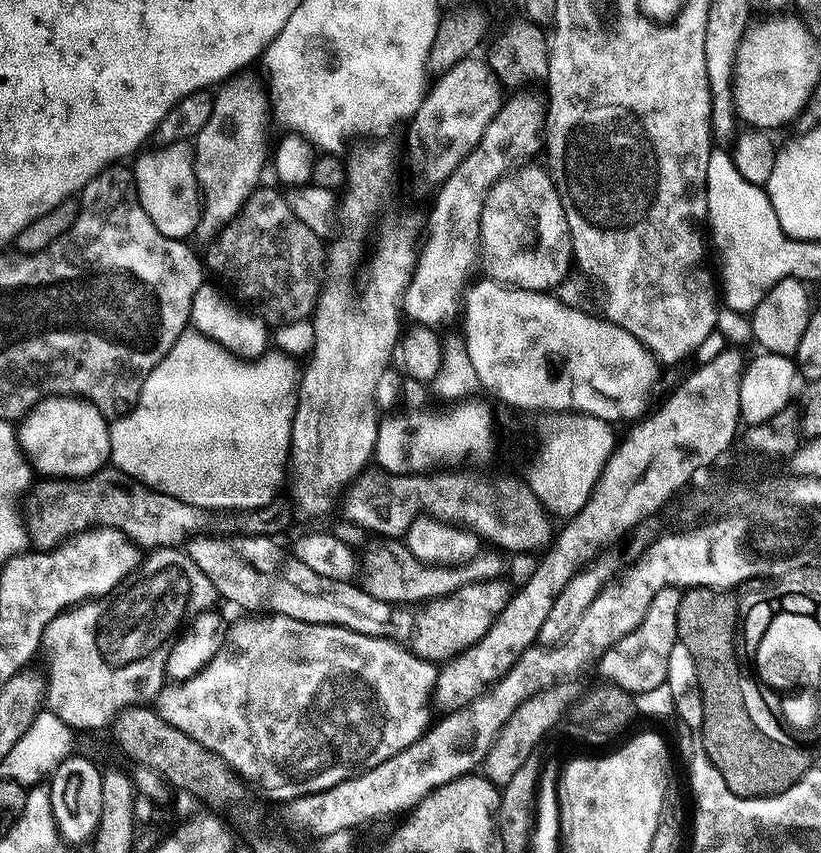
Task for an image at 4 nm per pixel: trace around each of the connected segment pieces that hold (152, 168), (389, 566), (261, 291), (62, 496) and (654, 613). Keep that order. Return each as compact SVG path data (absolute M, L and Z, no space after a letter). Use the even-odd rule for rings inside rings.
M188 142L155 147L149 152L141 151L135 157L136 193L142 202L142 210L150 222L166 234L166 238L187 241L195 233L202 211L202 197L196 177L196 153Z
M373 539L373 544L368 544L364 548L364 553L361 551L358 556L358 564L359 567L362 569L362 576L364 572L364 580L362 580L362 587L368 591L370 594L374 596L374 598L381 599L382 602L390 603L392 605L401 605L401 606L416 606L419 605L421 602L427 602L431 600L436 600L440 596L448 596L451 592L458 591L460 587L464 584L470 583L478 583L480 580L495 580L497 577L501 575L500 571L503 570L504 564L500 561L501 553L496 550L491 550L492 552L484 552L485 550L477 551L476 554L472 557L471 560L467 561L463 566L452 566L452 567L444 567L444 566L433 566L430 564L423 564L420 560L414 558L414 554L410 554L410 550L408 549L408 545L401 542L399 539Z
M265 186L257 187L256 191L250 194L250 198L242 206L242 210L237 214L235 218L230 221L226 227L220 232L220 235L216 237L214 243L211 245L212 256L212 268L216 272L220 272L220 276L245 300L243 303L247 305L249 309L255 315L259 316L265 324L269 326L279 326L286 323L298 323L300 321L307 321L311 317L312 313L316 310L316 302L320 299L322 291L322 284L316 281L316 271L324 264L324 252L326 256L326 248L323 248L321 237L314 234L314 230L310 230L310 226L306 226L299 218L294 214L294 210L288 205L288 197L282 191L275 192L272 188L264 188Z
M106 466L82 479L41 479L32 486L27 500L25 524L29 541L37 551L56 548L63 540L95 527L120 530L136 546L146 550L175 547L187 536L205 531L209 516L203 509L147 487L114 466Z
M678 588L658 590L658 594L654 594L654 598L650 598L650 606L646 610L642 622L638 622L638 626L634 626L634 630L630 630L630 634L626 634L618 642L614 642L614 646L610 646L600 655L598 667L600 667L601 674L604 675L601 677L607 683L616 684L622 690L637 694L651 690L654 686L661 686L666 681L666 661L670 658L670 650L674 650L674 646L678 642L676 619L681 595L681 589Z

